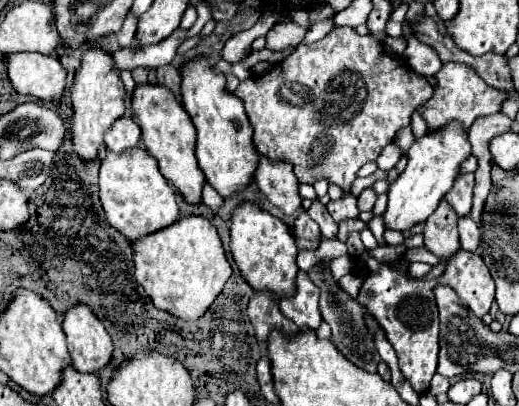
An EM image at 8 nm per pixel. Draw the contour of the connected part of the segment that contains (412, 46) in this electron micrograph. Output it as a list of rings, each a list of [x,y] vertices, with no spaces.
[[[411,33],[407,35],[407,49],[405,49],[403,57],[415,73],[425,75],[425,77],[435,77],[443,67],[443,63],[435,55],[435,51],[431,47],[427,47],[425,43],[417,43],[417,39]]]

